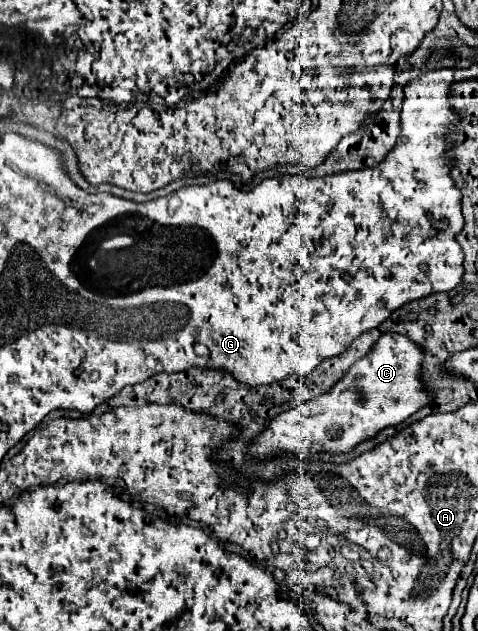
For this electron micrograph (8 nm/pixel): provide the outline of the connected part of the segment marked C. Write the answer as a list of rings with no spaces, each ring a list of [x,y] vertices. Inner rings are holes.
[[[384,333],[372,351],[354,363],[332,391],[276,417],[268,425],[268,431],[254,439],[248,455],[268,457],[278,449],[296,451],[300,457],[312,457],[318,451],[348,453],[356,443],[372,439],[384,427],[402,423],[430,401],[418,377],[422,359],[420,349],[408,337]]]

